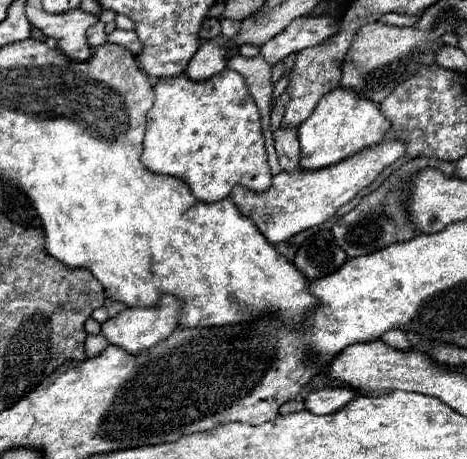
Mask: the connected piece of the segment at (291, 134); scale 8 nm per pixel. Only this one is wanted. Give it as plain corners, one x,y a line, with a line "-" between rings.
279,128
273,134
275,140
275,150
279,154
281,168
287,172
297,172
299,166
299,140
297,140
297,130
295,128

